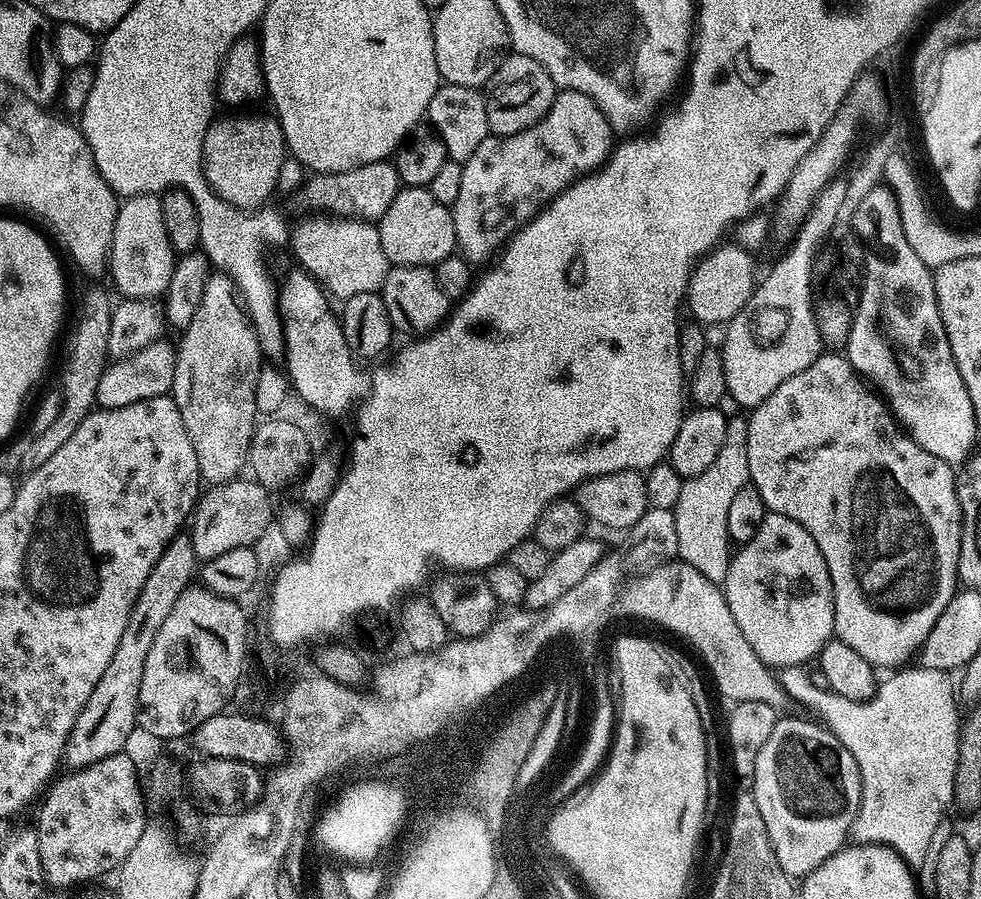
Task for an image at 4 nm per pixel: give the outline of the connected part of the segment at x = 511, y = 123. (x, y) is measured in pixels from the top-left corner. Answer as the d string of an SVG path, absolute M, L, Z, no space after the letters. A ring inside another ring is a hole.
M519 54L505 55L504 61L486 85L486 116L493 136L518 134L534 126L550 110L556 100L557 87L544 67L534 58Z

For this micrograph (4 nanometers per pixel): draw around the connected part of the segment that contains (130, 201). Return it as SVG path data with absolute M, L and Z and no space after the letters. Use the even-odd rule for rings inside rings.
M159 195L130 196L117 207L114 234L110 249L110 272L121 297L148 302L152 296L163 297L170 286L177 253L170 246L166 222L162 218L162 199Z

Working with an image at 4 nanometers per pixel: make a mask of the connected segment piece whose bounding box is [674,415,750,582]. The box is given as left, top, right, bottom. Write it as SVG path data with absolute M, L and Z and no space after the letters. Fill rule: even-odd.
M743 415L735 416L728 421L726 438L722 442L722 450L718 450L718 458L714 460L710 470L693 480L684 480L681 486L681 497L675 506L676 529L678 530L679 559L688 564L698 574L708 580L722 582L728 573L730 559L730 541L726 528L726 518L730 505L738 494L738 490L749 487L750 457L746 454L746 438L748 437L748 421Z

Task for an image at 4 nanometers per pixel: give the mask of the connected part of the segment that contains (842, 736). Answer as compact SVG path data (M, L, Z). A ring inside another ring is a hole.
M800 666L782 668L778 672L778 683L788 695L789 701L796 703L797 700L802 707L813 712L813 717L820 716L816 717L819 723L834 733L838 742L842 742L842 746L854 754L854 762L858 762L860 809L852 823L851 843L883 845L884 848L895 851L908 868L918 870L927 860L929 863L930 853L937 843L936 831L944 820L944 811L954 804L962 719L956 714L958 692L953 677L942 670L908 666L893 671L889 680L881 679L876 695L869 700L851 700L830 691L818 690L808 675Z

